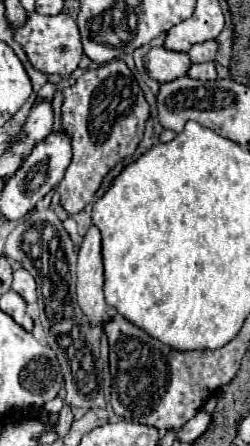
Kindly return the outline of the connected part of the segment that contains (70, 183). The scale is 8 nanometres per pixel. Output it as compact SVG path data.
M121 59L103 63L97 69L87 69L71 87L63 89L61 127L71 139L73 159L61 179L57 191L61 205L69 215L79 213L97 193L103 177L125 157L129 157L139 141L149 119L149 105L139 89L133 73Z

